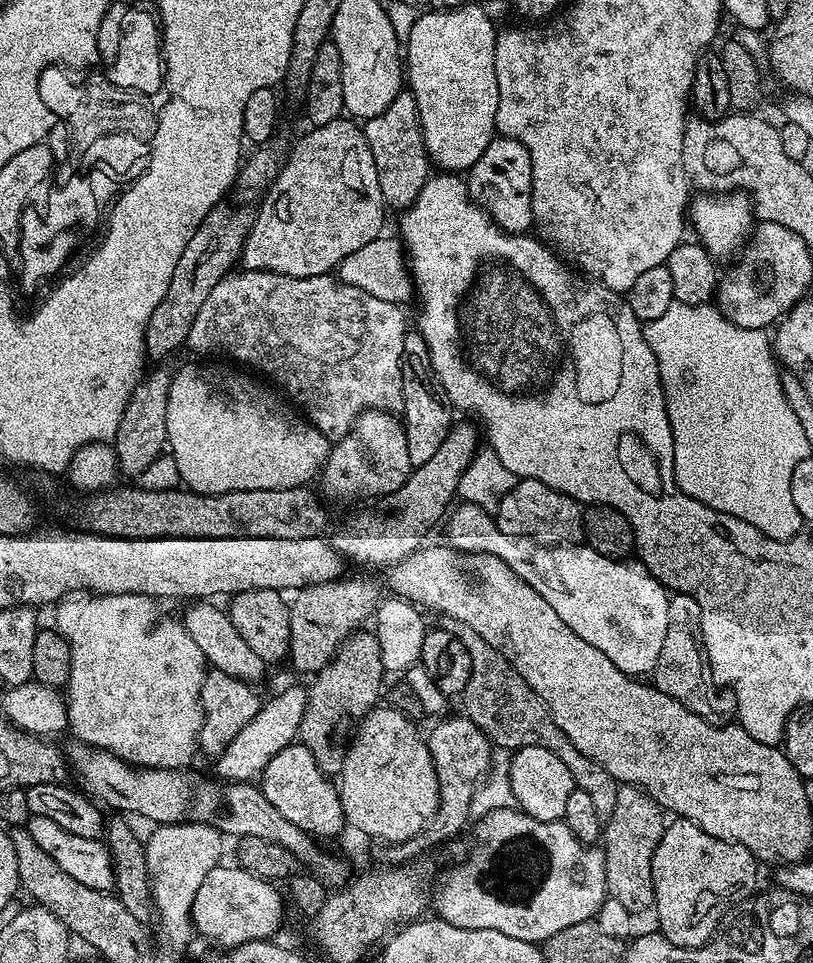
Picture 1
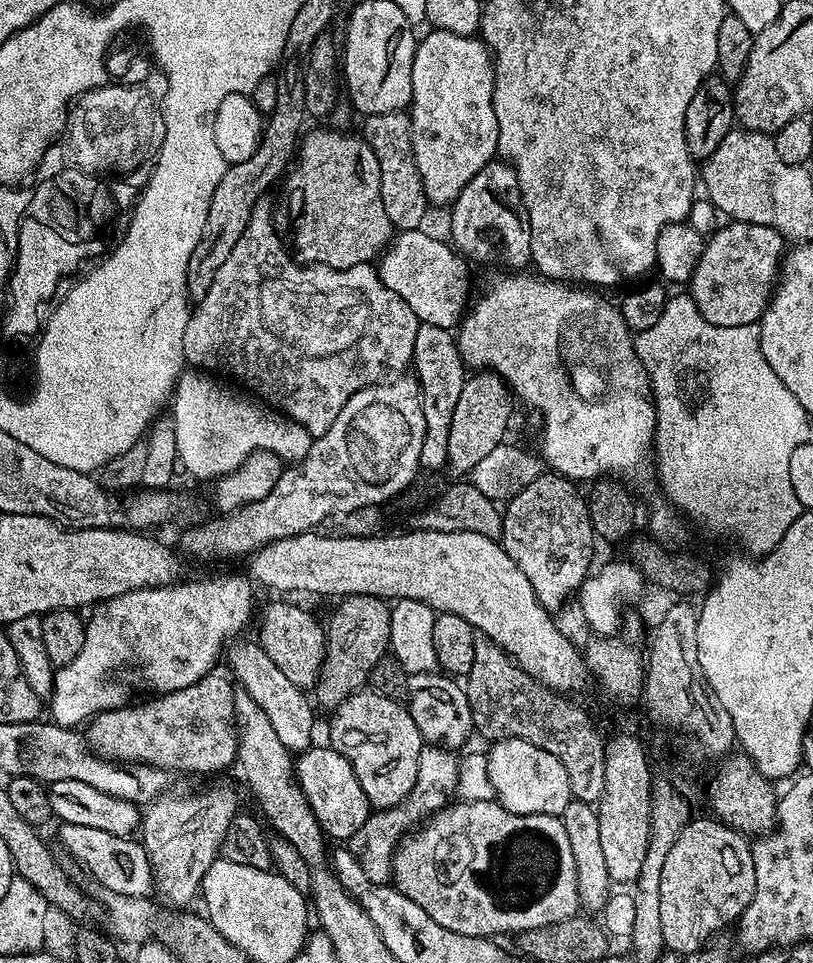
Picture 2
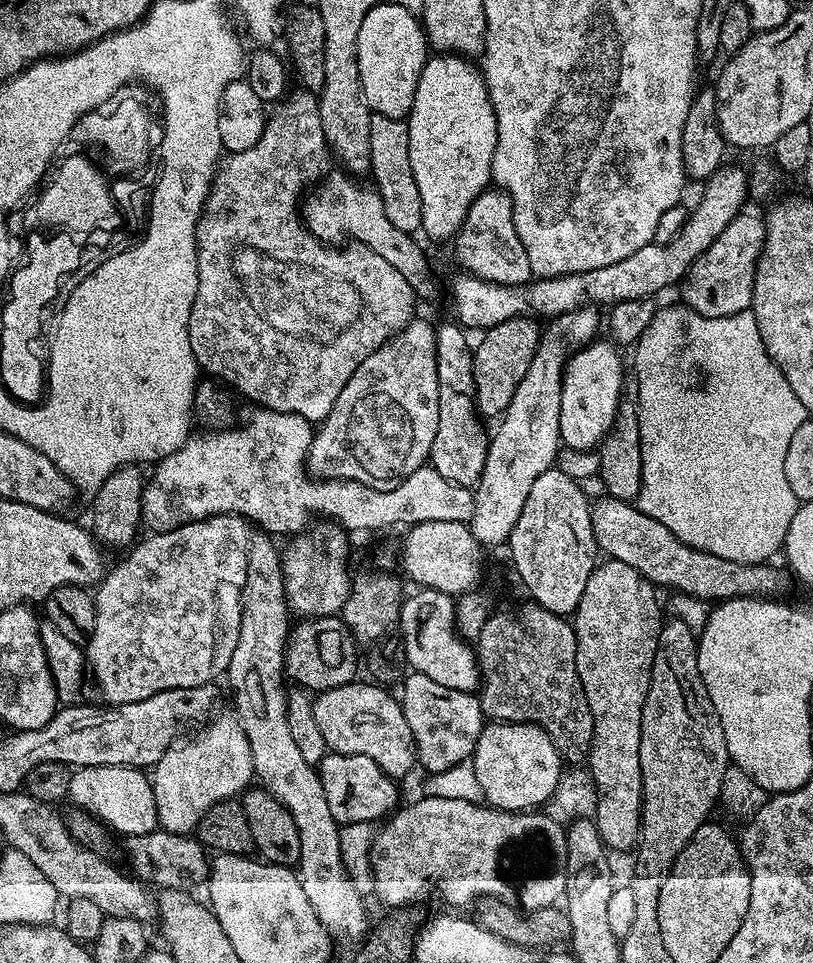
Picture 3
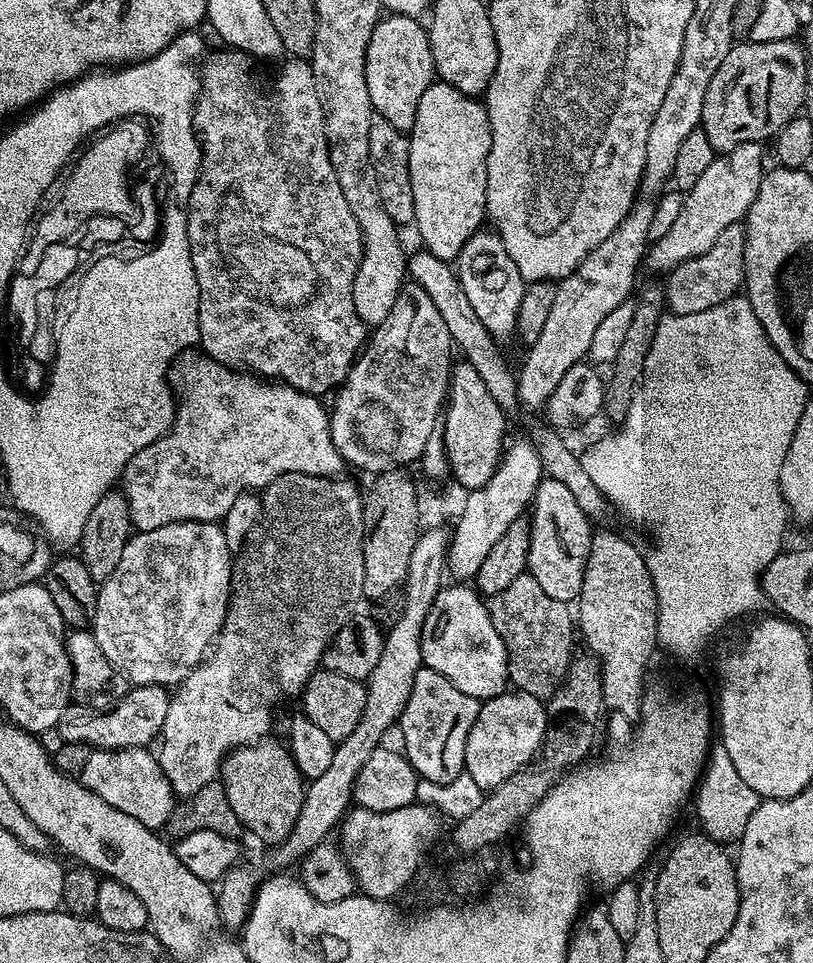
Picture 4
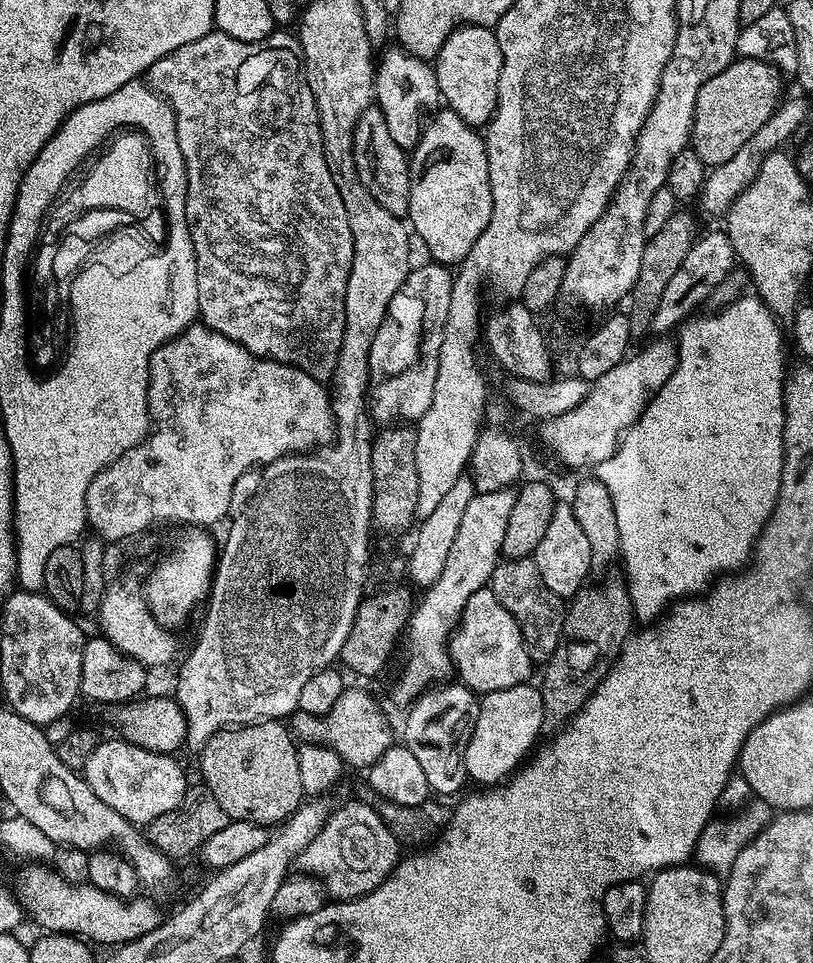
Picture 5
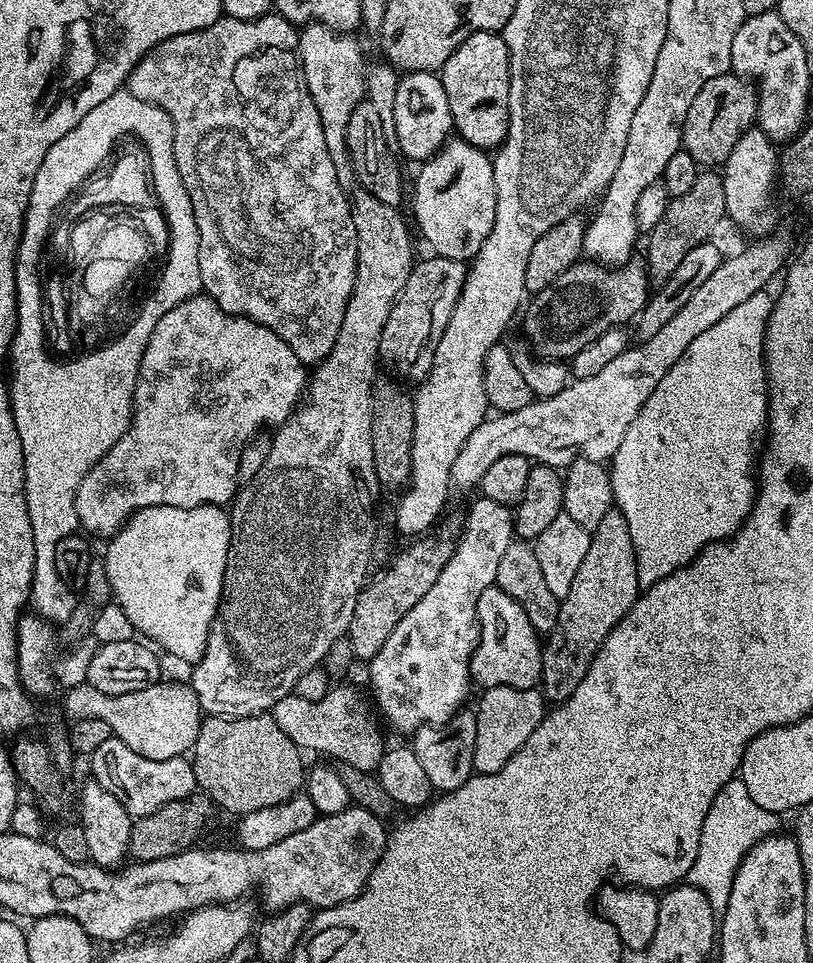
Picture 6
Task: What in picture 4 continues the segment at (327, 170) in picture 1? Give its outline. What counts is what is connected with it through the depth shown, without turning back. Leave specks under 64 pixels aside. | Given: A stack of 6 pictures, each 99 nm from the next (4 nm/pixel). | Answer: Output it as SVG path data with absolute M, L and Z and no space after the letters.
M427 250L409 255L406 262L406 270L409 277L422 286L434 301L434 306L438 307L438 312L442 317L442 322L446 322L446 330L450 330L450 338L457 349L460 348L463 359L478 370L478 375L482 377L482 383L486 385L486 390L494 394L494 402L503 408L505 413L512 414L520 404L520 391L516 388L517 373L508 369L508 364L504 361L504 356L500 353L498 341L482 326L482 321L478 319L478 314L474 311L474 306L468 301L466 292L462 290L459 276L455 269L442 259L434 257Z

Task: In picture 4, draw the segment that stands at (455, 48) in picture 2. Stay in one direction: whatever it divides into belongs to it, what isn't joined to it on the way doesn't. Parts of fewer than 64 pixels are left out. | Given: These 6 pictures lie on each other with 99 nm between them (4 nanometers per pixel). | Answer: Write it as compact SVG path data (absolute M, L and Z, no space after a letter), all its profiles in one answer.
M433 82L418 102L418 114L408 136L410 146L410 186L414 186L414 229L423 247L438 259L457 259L472 235L481 231L486 220L486 162L492 145L488 109L475 96L462 94L454 86Z

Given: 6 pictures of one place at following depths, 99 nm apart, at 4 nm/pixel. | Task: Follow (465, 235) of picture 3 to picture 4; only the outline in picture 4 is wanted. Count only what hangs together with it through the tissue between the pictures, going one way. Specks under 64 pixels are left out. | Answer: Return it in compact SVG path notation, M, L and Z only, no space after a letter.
M494 230L474 233L466 242L466 246L462 246L454 269L468 301L474 306L478 319L482 321L482 326L486 326L490 335L498 342L504 342L511 336L515 337L518 306L522 306L522 294L526 282L522 274L518 274L518 266L514 266L514 258L506 254L506 246L498 233Z

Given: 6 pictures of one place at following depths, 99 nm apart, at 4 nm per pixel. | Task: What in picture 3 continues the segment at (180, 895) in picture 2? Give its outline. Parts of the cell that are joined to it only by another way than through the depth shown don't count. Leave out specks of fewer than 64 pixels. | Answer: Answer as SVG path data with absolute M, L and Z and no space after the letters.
M232 714L218 716L209 719L201 727L205 728L193 740L188 740L185 744L173 743L172 747L166 750L166 754L151 769L150 779L158 810L158 825L165 832L173 832L178 836L195 833L200 827L200 821L212 807L224 800L239 797L253 783L250 742L239 720Z

